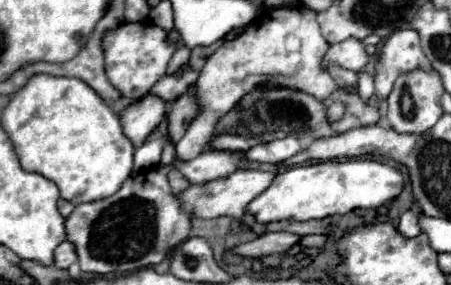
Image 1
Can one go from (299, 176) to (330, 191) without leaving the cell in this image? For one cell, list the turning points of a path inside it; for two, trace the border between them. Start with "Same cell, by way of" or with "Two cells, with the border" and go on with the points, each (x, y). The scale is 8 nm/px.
Same cell, by way of (300, 186)

